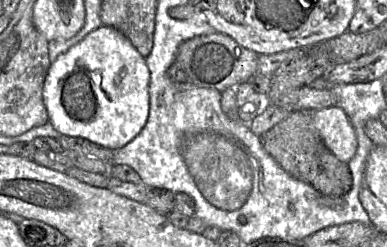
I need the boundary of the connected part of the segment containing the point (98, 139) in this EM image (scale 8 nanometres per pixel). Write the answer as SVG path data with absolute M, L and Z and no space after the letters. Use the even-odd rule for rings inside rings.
M100 26L51 63L43 102L55 130L118 150L143 129L149 115L150 71L146 59L118 30Z

